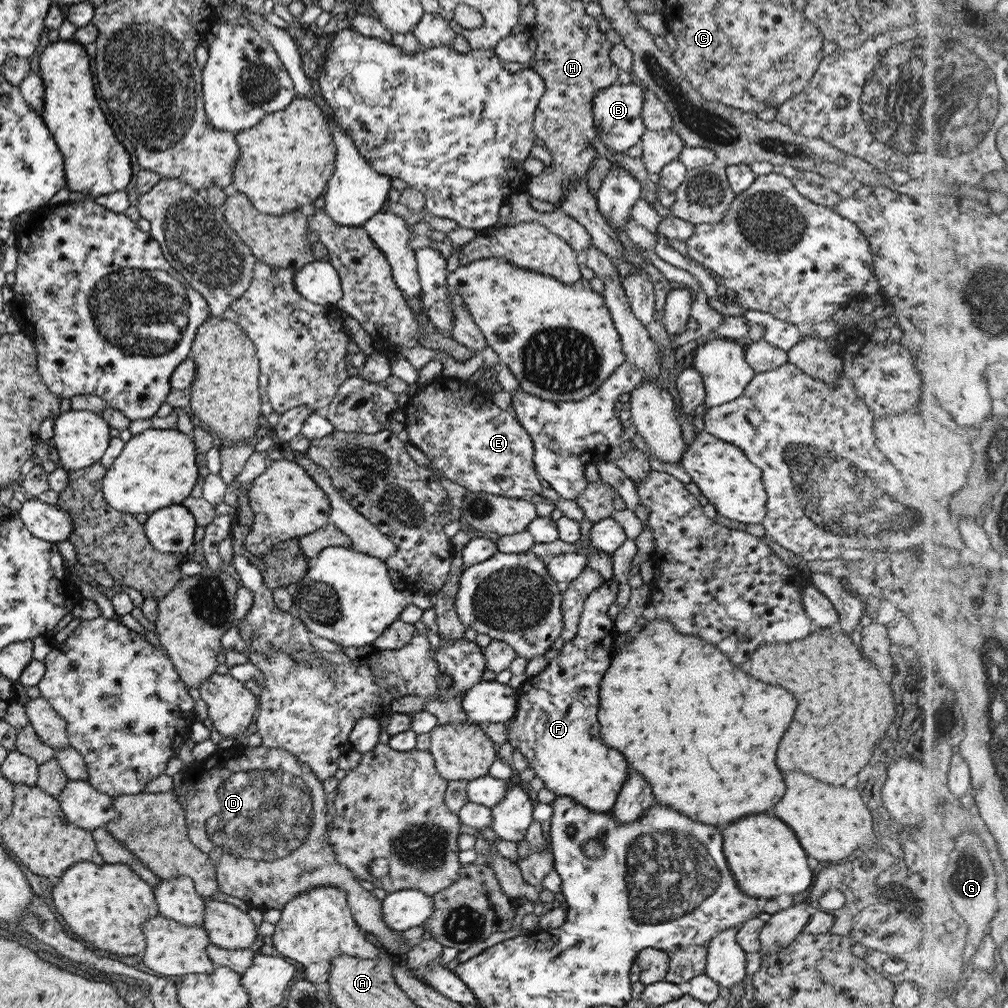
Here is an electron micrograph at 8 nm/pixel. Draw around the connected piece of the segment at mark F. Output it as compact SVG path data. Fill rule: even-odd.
M611 578L604 579L599 588L587 595L574 637L563 641L558 655L552 658L539 674L529 676L518 687L516 711L506 724L508 727L506 741L523 756L535 776L542 780L544 788L551 790L556 797L569 797L578 802L582 809L596 813L612 810L618 790L629 768L626 760L617 750L604 745L600 739L600 724L596 719L598 682L607 670L617 633L613 621L607 615L607 608L613 604L615 594L617 594L617 583Z

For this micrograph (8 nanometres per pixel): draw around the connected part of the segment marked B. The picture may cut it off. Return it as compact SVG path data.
M633 80L627 84L615 82L611 86L598 90L593 95L591 110L596 139L607 146L609 150L613 152L626 152L627 148L631 148L633 144L639 143L640 136L645 130L640 117L644 92L643 86Z

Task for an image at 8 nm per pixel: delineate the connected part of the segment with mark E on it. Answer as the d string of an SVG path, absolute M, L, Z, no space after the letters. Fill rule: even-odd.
M434 377L409 396L401 409L405 415L403 426L408 442L429 459L431 466L441 472L441 476L465 488L466 491L533 501L531 496L540 494L542 487L532 461L532 441L517 423L511 410L497 408L490 395L464 381L451 377Z

